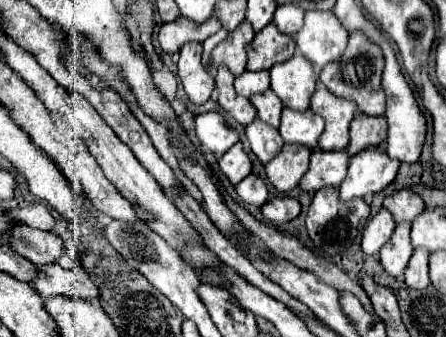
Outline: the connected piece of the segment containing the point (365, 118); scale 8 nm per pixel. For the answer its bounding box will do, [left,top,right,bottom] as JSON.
[348,113,386,155]

